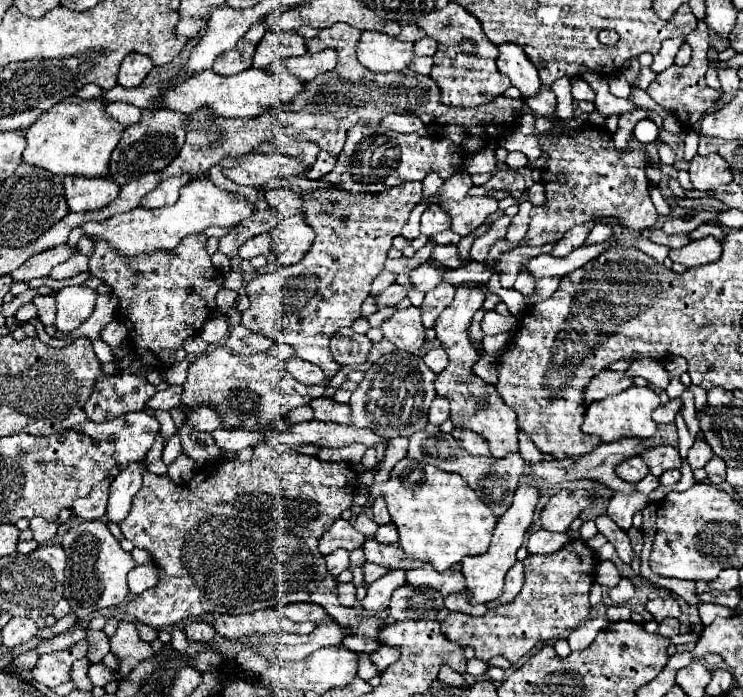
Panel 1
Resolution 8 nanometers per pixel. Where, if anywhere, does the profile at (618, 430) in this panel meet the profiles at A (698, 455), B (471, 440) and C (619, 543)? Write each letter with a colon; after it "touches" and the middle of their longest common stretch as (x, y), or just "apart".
A: apart
B: apart
C: apart

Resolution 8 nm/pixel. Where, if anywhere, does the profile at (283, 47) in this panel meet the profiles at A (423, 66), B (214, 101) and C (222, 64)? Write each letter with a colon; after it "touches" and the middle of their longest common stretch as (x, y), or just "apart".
A: apart
B: touches (260, 68)
C: touches (256, 47)

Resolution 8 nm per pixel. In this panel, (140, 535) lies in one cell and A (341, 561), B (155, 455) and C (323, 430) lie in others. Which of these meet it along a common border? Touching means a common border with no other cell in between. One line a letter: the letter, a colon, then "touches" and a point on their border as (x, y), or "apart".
A: touches (327, 568)
B: touches (156, 473)
C: touches (276, 446)

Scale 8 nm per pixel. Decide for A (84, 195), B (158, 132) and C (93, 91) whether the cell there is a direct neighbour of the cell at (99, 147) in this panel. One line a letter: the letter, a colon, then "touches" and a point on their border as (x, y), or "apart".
A: touches (85, 177)
B: touches (112, 151)
C: touches (89, 98)

